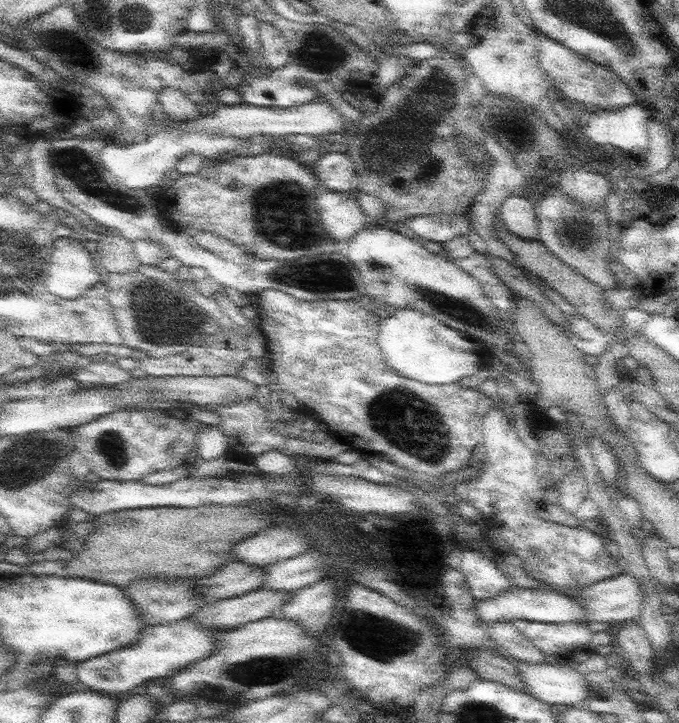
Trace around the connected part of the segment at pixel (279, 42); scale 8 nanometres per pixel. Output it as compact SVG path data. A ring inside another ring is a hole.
M259 22L261 53L269 62L270 68L280 71L289 62L289 46L282 33L268 22Z

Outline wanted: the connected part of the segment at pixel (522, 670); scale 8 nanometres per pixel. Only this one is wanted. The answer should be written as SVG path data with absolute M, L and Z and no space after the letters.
M517 662L520 680L528 688L528 694L547 704L566 705L568 707L583 705L590 695L590 682L568 665L552 663L526 664Z

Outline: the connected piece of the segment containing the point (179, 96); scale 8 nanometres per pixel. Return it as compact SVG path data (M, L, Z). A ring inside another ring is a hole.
M168 87L161 91L160 104L163 106L163 114L169 120L182 122L183 120L196 120L200 115L198 103L186 96L185 92Z

